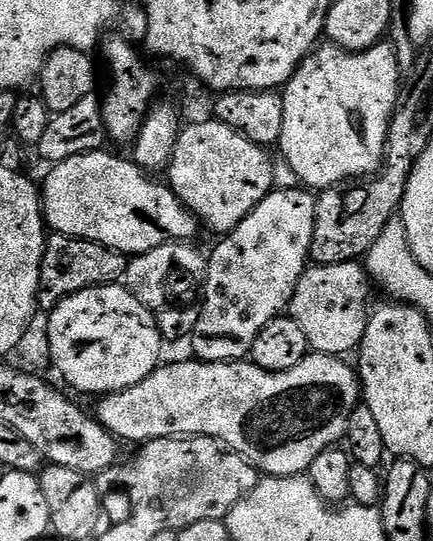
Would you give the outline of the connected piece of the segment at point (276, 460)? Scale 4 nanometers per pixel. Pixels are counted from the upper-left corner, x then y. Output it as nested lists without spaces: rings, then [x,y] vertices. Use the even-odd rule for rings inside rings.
[[[307,353],[306,358],[300,360],[300,364],[296,364],[296,368],[288,368],[284,372],[276,372],[275,374],[268,372],[264,368],[255,366],[249,360],[240,362],[189,361],[170,363],[167,361],[165,364],[159,365],[158,369],[153,370],[144,380],[140,380],[140,384],[136,384],[127,390],[120,390],[117,394],[107,394],[99,397],[97,399],[98,411],[96,411],[98,422],[109,434],[114,435],[115,438],[121,440],[123,443],[138,442],[137,444],[145,444],[157,438],[173,438],[175,436],[205,436],[216,438],[223,446],[235,450],[237,454],[244,455],[263,475],[276,478],[292,478],[305,475],[309,471],[312,460],[316,460],[316,456],[320,456],[320,452],[337,447],[346,438],[346,430],[349,428],[349,418],[360,405],[360,383],[357,369],[351,363],[349,366],[346,360],[332,354]]]

